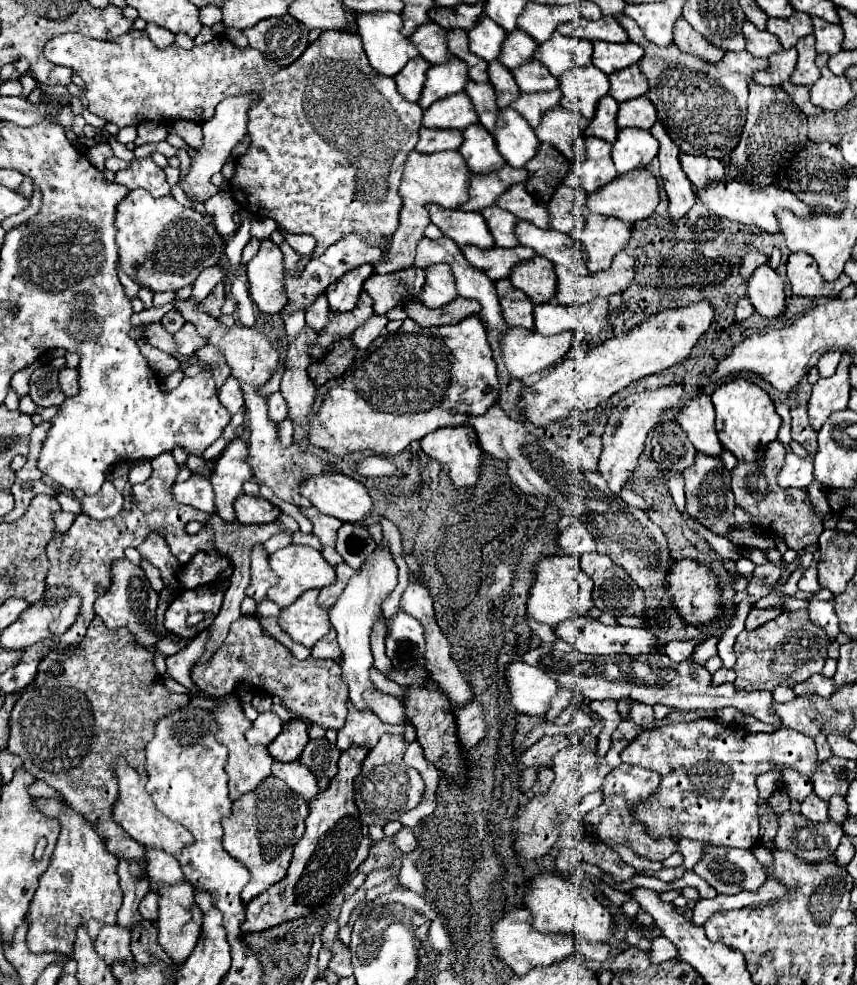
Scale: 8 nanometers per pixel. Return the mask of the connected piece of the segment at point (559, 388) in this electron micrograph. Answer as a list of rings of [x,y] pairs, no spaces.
[[[706,301],[690,303],[682,309],[660,311],[630,331],[614,335],[592,347],[582,359],[564,359],[560,365],[548,369],[538,381],[524,389],[524,415],[536,427],[544,427],[546,423],[566,419],[574,411],[588,411],[598,407],[602,401],[628,387],[632,381],[682,363],[690,355],[700,335],[710,327],[712,319],[714,307],[710,307]]]

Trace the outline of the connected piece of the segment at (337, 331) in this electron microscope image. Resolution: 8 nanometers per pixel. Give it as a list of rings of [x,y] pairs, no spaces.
[[[366,293],[360,295],[358,307],[354,307],[354,311],[348,311],[348,313],[330,311],[328,313],[330,321],[318,333],[318,343],[314,343],[314,347],[310,347],[310,355],[314,355],[314,359],[322,359],[326,355],[326,351],[330,351],[330,347],[332,347],[334,341],[338,341],[340,337],[352,335],[354,329],[358,329],[372,313],[374,313],[372,299]]]

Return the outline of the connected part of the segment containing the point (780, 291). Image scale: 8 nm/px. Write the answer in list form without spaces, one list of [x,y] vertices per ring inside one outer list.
[[[770,265],[758,267],[748,283],[748,299],[762,317],[782,317],[786,313],[784,279]]]

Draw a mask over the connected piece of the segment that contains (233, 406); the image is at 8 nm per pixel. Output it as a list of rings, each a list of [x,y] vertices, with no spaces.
[[[228,377],[226,383],[220,387],[218,391],[220,403],[230,411],[236,413],[240,407],[244,407],[244,399],[242,399],[242,391],[240,391],[240,383],[234,377]]]

